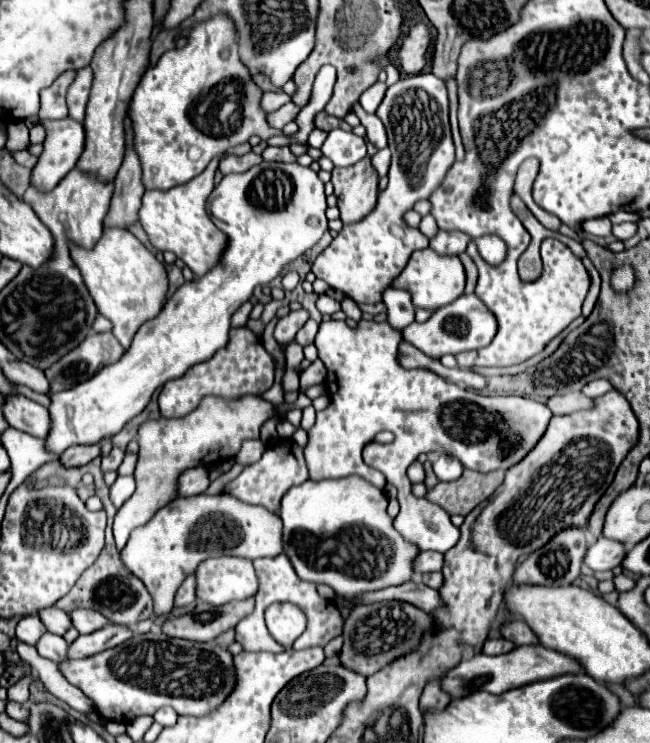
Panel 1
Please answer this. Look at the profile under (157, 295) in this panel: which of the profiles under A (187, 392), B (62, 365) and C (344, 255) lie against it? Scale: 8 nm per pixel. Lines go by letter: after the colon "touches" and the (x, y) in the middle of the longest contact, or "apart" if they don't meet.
A: apart
B: touches (117, 340)
C: apart

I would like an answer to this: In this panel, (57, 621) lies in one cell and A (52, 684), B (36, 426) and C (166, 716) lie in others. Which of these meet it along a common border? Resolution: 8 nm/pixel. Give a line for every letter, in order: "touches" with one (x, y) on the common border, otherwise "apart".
A: apart
B: apart
C: apart

